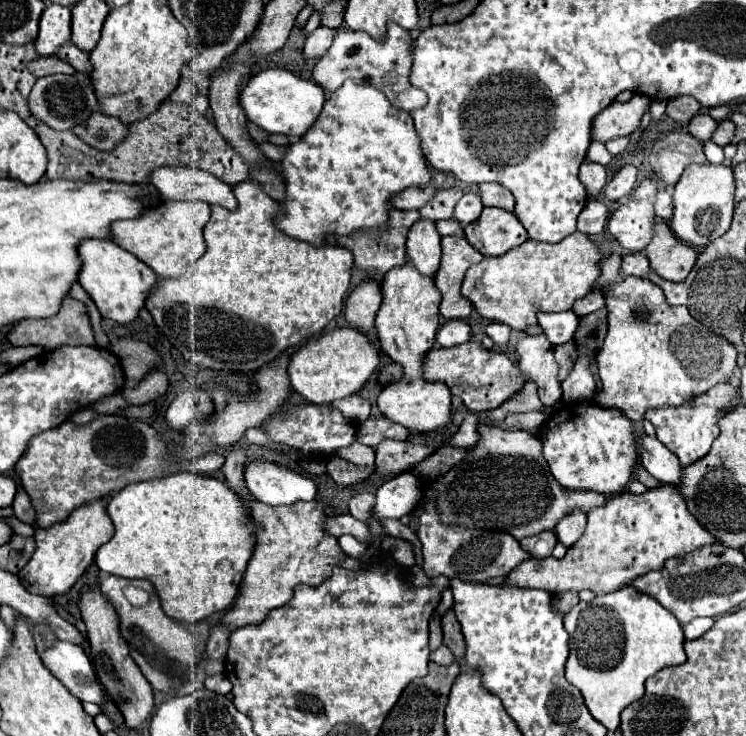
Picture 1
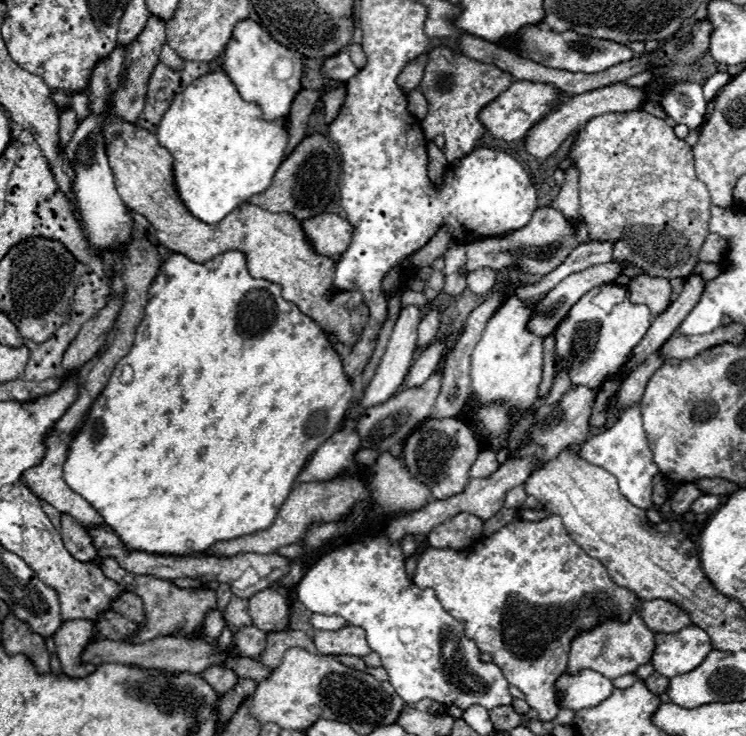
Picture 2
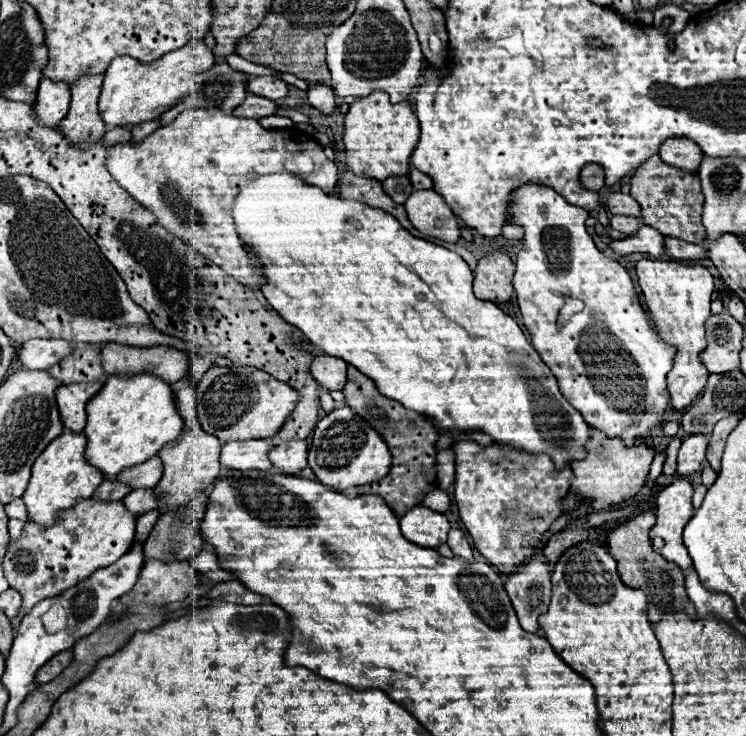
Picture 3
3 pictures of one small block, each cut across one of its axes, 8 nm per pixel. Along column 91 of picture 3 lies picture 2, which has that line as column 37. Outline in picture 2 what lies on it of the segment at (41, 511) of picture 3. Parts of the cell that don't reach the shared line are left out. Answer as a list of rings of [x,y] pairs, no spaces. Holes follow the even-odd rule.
[[[54,434],[54,436],[46,436],[44,444],[46,444],[46,454],[44,454],[42,462],[38,466],[22,472],[24,486],[28,486],[40,500],[50,502],[56,510],[60,510],[60,514],[70,514],[76,522],[80,522],[82,528],[90,528],[90,526],[104,526],[106,528],[104,518],[84,498],[80,498],[74,490],[70,490],[70,486],[64,482],[62,470],[64,470],[66,458],[68,458],[68,442]]]

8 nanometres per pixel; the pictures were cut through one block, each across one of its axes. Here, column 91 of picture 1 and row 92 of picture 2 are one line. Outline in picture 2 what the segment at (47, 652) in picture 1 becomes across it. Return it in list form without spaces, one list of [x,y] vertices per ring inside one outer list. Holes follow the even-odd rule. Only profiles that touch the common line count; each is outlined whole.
[[[674,82],[660,98],[662,110],[676,122],[688,128],[698,128],[706,116],[706,100],[696,82]]]

